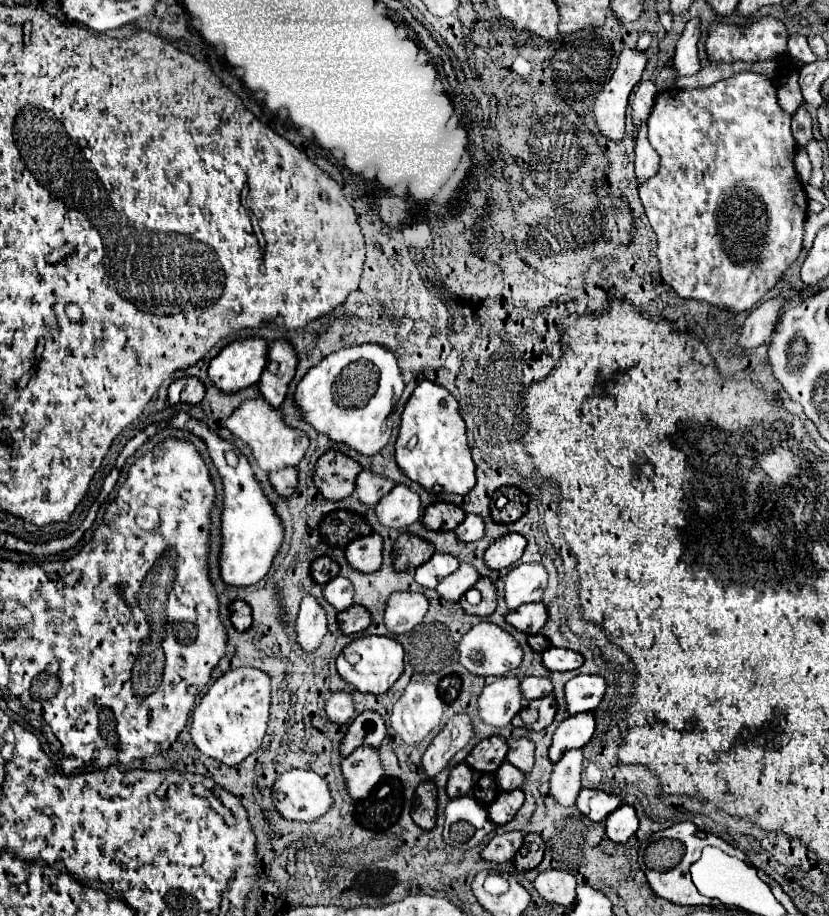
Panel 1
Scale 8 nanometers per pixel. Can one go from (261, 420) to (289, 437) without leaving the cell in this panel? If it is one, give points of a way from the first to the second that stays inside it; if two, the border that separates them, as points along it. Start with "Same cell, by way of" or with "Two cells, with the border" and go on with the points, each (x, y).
Same cell, by way of (274, 428)

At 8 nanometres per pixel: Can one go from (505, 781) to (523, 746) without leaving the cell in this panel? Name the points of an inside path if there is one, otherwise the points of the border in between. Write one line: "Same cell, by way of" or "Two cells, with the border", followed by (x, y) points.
Two cells, with the border (505, 761), (511, 762), (512, 764), (514, 764), (514, 766), (520, 767), (520, 770), (523, 770), (526, 773), (527, 777)

